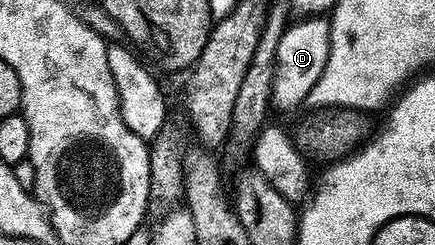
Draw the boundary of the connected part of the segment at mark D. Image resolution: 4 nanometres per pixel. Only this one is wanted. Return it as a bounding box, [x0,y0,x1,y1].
[272,17,331,112]

